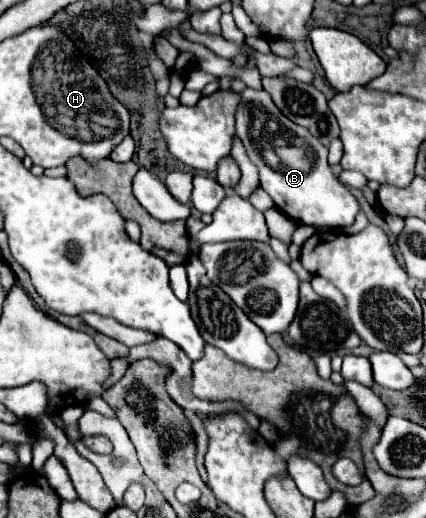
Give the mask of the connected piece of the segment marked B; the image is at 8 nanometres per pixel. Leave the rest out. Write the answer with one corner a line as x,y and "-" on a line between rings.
246,87
238,95
240,95
240,105
236,111
236,135
242,139
250,161
260,169
260,187
272,197
276,207
280,207
282,213
286,213
294,221
306,225
350,227
360,211
360,205
356,197
348,191
348,187
342,185
338,177
332,173
328,165
328,149
322,143
318,143
318,139
314,139
314,135
310,135
306,127
298,127
288,117
284,117
264,89

